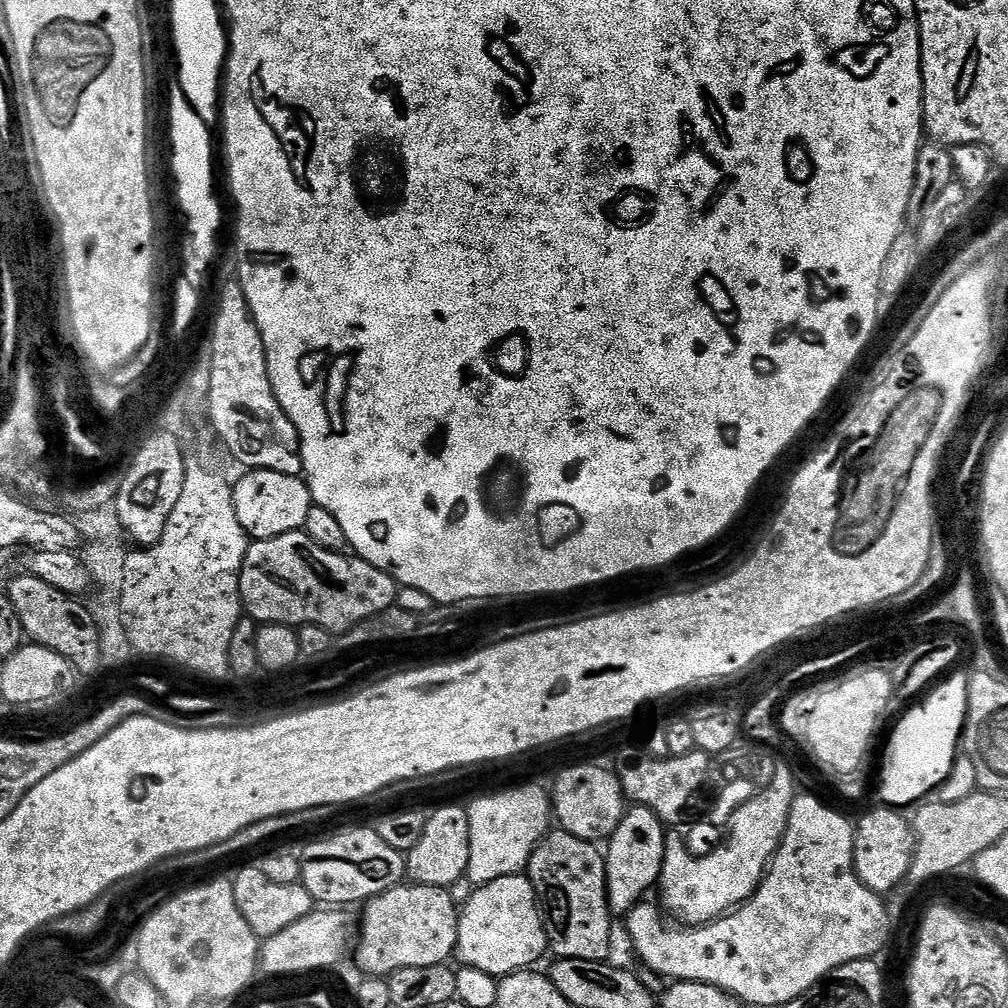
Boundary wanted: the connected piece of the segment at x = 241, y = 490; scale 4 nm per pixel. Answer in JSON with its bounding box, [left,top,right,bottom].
[232,470,314,540]

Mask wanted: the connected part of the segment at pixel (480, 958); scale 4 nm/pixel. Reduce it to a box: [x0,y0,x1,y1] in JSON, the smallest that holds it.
[455,875,549,978]

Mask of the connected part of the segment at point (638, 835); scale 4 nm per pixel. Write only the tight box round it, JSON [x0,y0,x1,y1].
[606,806,666,914]

